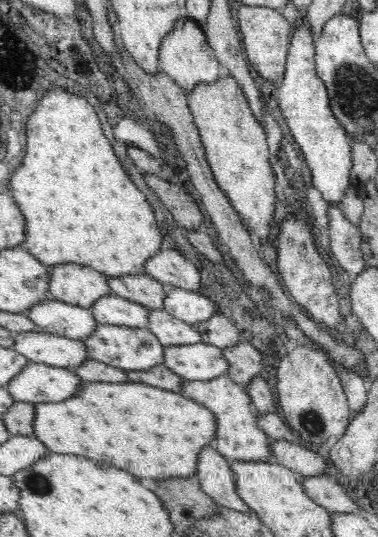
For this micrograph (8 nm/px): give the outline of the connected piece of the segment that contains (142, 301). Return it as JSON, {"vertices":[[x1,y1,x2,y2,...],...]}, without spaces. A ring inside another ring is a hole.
{"vertices":[[150,274,121,275,120,277,107,277,107,280,113,295,128,298,147,308,164,309,167,287]]}

